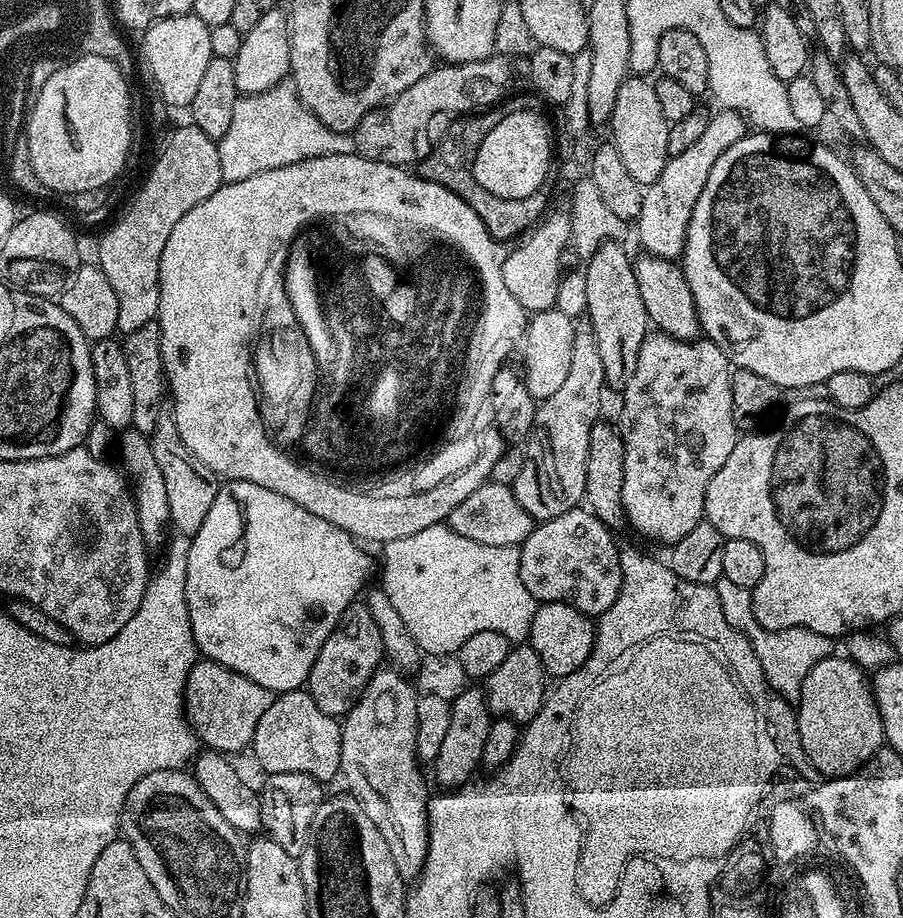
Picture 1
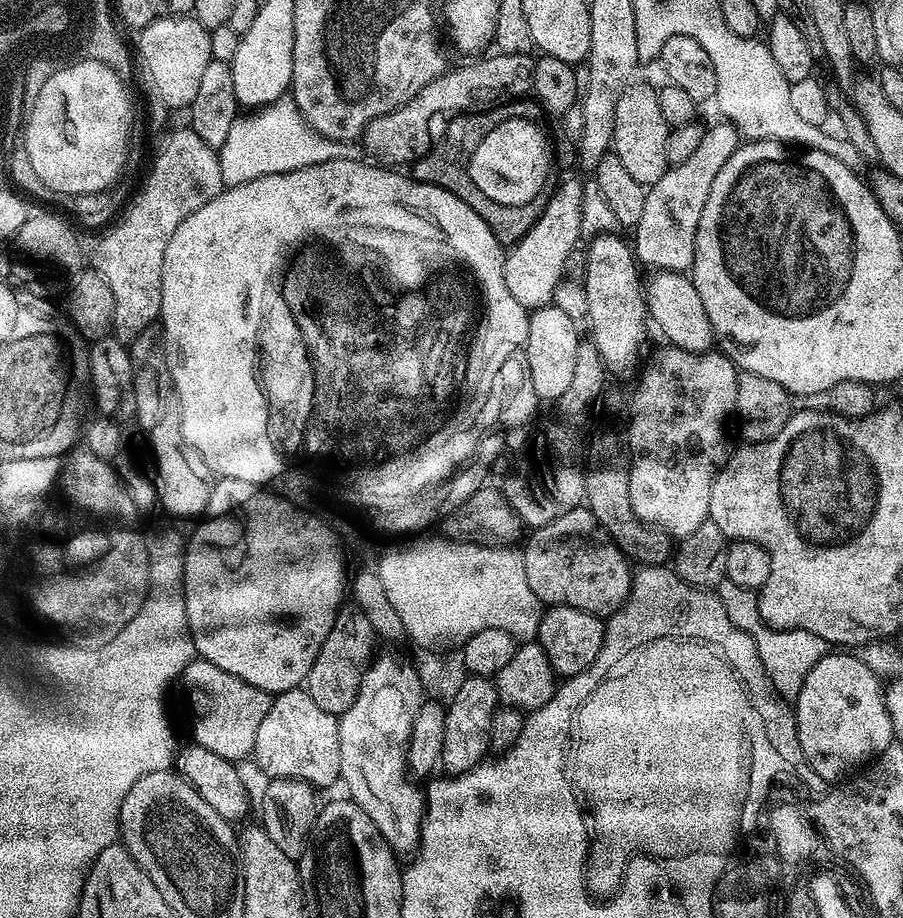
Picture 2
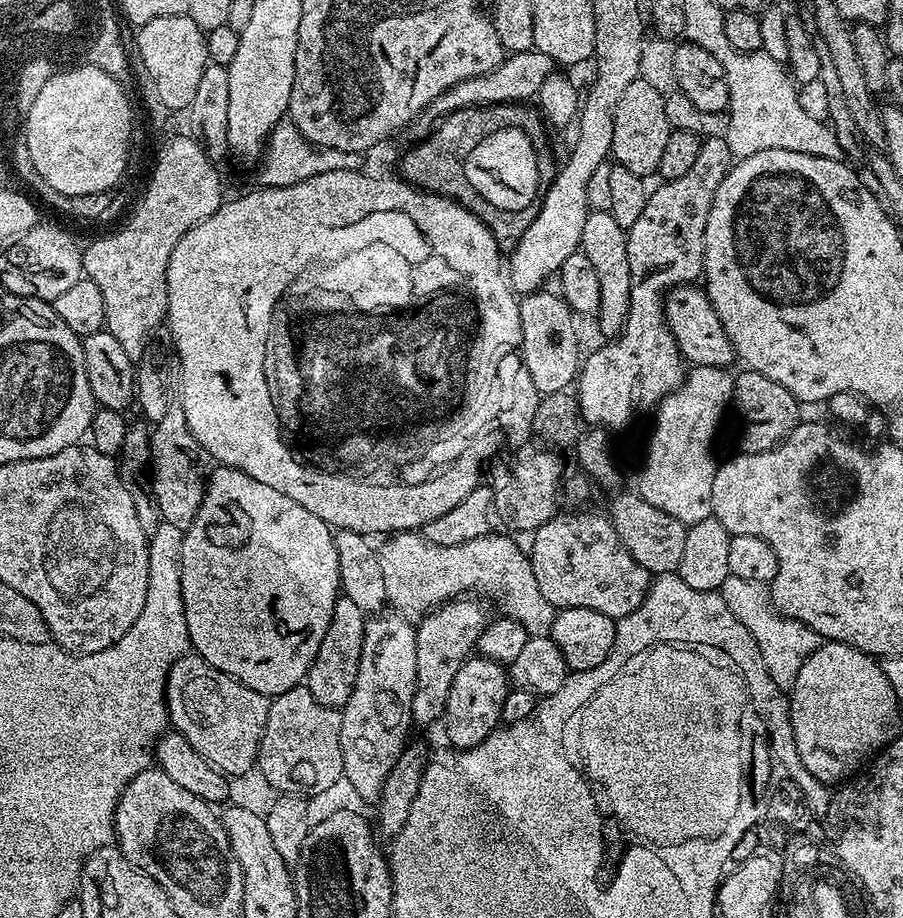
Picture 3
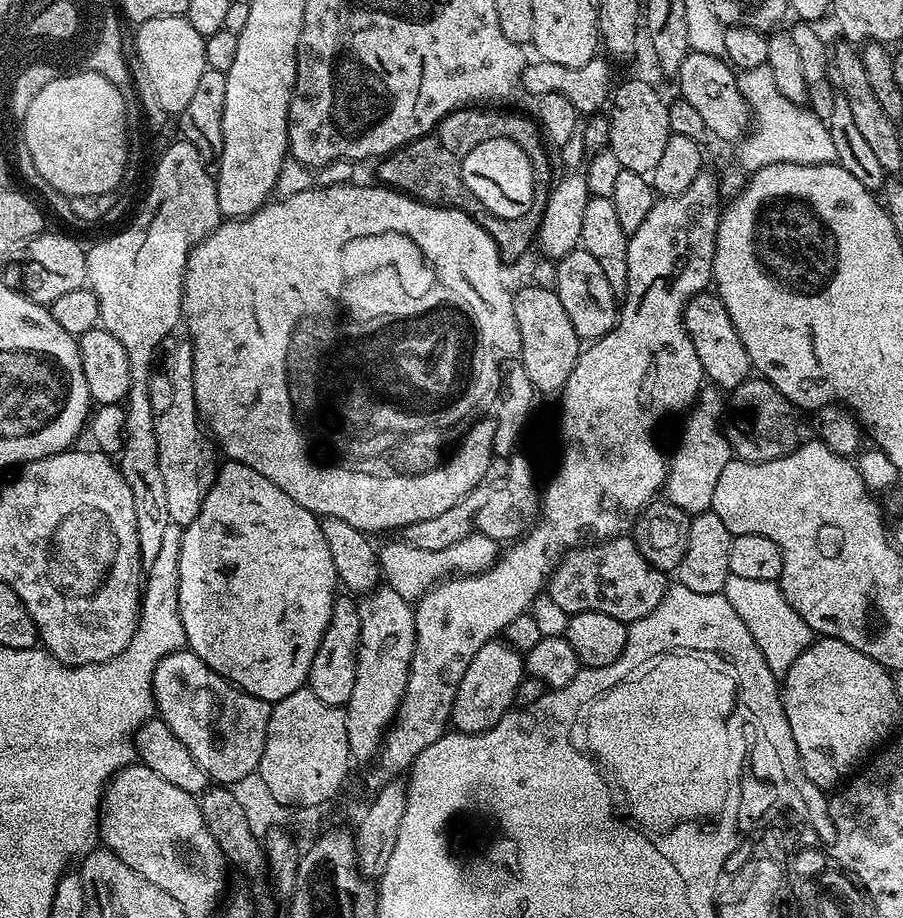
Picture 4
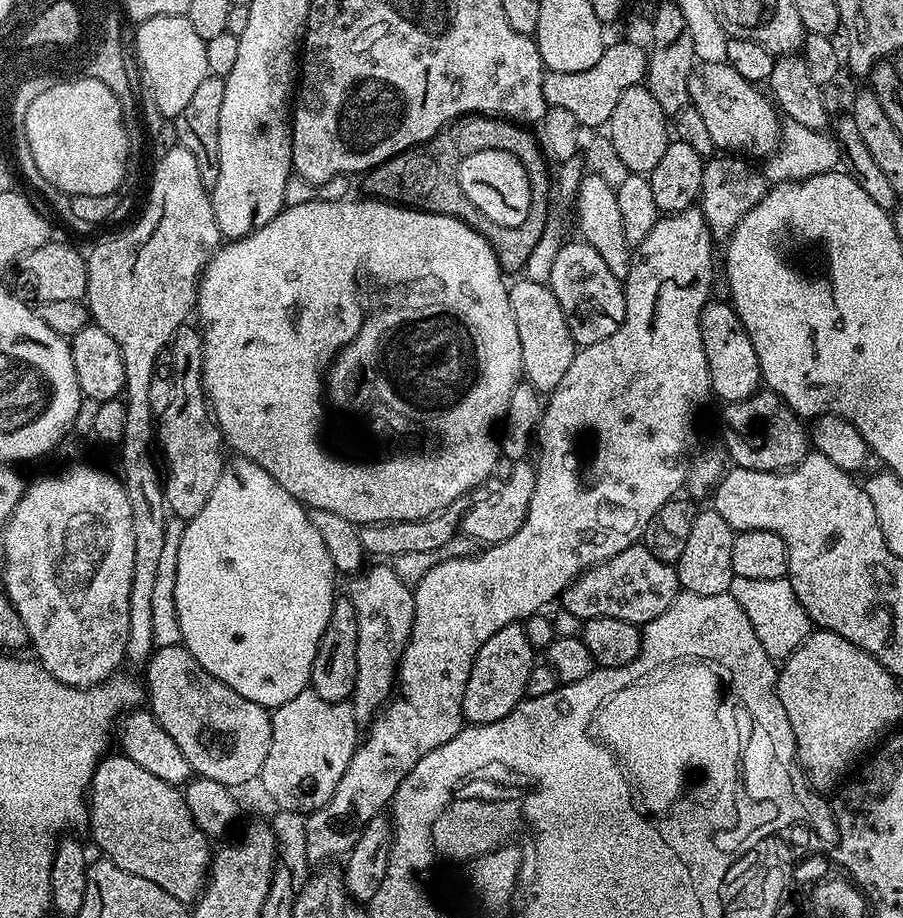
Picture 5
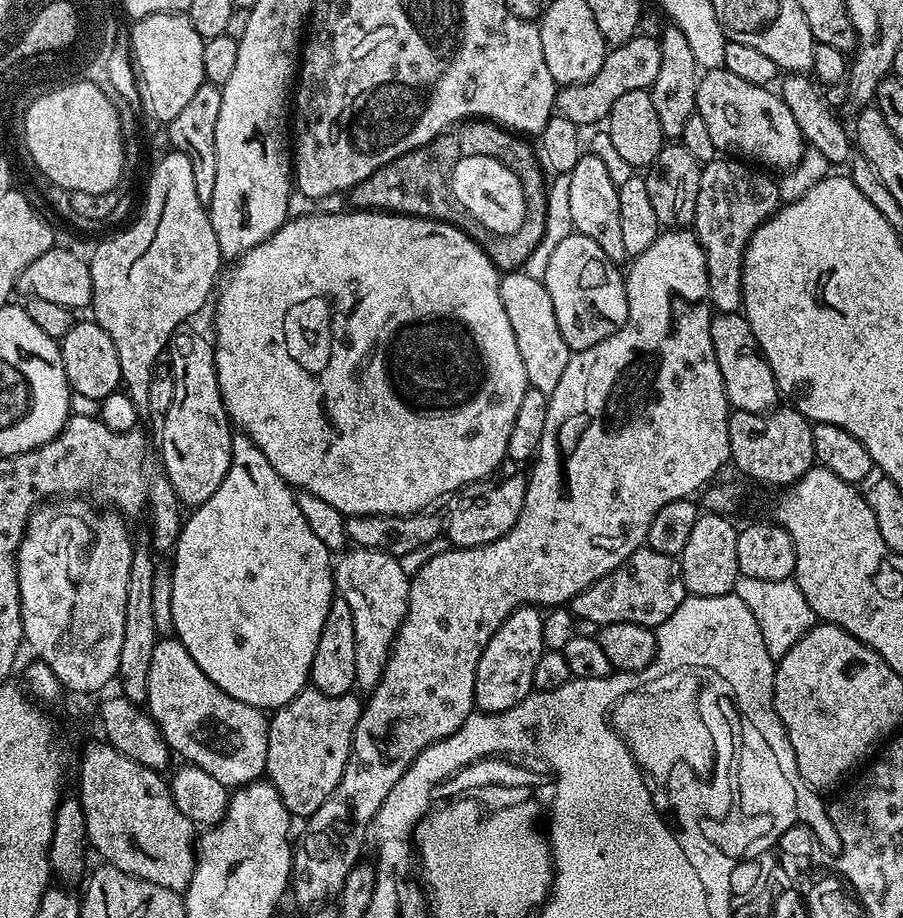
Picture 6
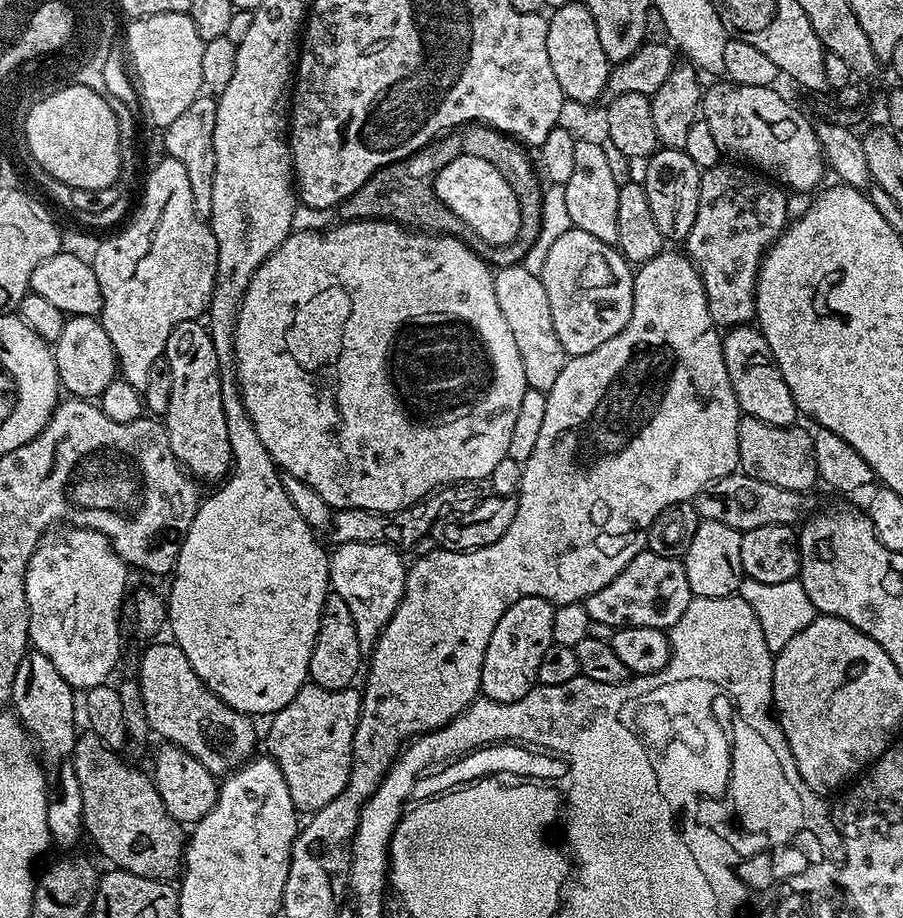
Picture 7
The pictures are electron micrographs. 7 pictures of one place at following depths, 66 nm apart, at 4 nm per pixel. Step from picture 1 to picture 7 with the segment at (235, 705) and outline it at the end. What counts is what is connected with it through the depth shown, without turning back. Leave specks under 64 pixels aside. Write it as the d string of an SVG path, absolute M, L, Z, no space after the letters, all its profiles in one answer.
M167 643L152 644L140 656L138 679L142 702L146 702L146 718L153 733L161 736L161 741L188 752L214 777L223 778L240 765L247 764L257 751L253 717L226 706L226 702L194 674L190 658L182 654L178 645Z

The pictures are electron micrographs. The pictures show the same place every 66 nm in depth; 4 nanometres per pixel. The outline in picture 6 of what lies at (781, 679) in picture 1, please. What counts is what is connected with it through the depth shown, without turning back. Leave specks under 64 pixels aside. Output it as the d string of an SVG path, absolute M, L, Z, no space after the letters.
M740 575L734 591L738 598L742 598L742 602L746 602L750 614L754 614L754 622L758 622L758 630L762 630L762 642L766 642L766 651L777 662L783 658L786 650L790 650L790 646L794 646L794 642L798 642L798 638L805 636L818 623L814 610L810 610L810 602L806 602L806 594L802 594L795 579L762 582L762 578Z

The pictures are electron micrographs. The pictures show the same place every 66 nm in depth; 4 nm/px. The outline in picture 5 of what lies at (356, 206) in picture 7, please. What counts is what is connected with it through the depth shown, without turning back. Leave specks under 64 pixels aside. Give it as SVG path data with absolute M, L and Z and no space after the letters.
M491 114L461 116L460 119L452 121L447 128L441 128L436 135L431 136L426 142L416 144L413 148L407 148L397 156L391 156L386 162L374 166L369 172L363 173L363 195L373 200L387 200L390 204L402 204L410 208L418 208L421 212L446 214L450 218L458 218L469 224L475 232L482 234L482 238L486 238L486 242L492 247L498 258L501 272L505 274L511 274L511 272L523 273L526 262L530 262L530 254L534 251L534 246L538 246L538 238L542 238L542 234L548 225L550 215L550 209L548 209L549 181L547 184L546 181L538 180L538 178L532 180L530 214L526 214L522 226L498 226L494 222L490 222L490 218L486 218L486 214L482 214L482 210L478 210L478 206L474 206L474 202L470 202L470 198L466 198L466 194L460 185L460 162L478 150L497 147L501 142L504 142L507 136L514 135L516 128L518 128L517 121Z

